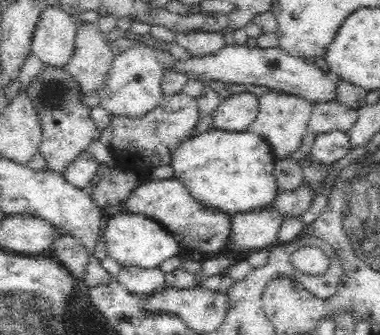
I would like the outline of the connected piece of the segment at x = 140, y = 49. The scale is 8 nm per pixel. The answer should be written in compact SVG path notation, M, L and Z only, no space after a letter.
M138 44L116 56L112 61L107 82L97 91L100 98L99 105L112 116L128 117L140 117L158 107L165 96L161 90L161 81L166 70L156 54L152 48Z

